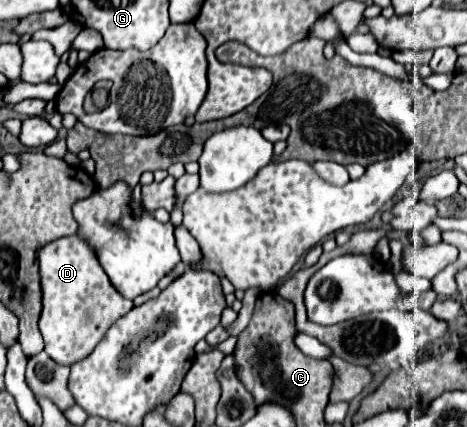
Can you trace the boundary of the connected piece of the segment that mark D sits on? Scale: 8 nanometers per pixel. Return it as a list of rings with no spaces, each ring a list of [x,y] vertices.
[[[78,235],[60,237],[44,245],[38,253],[38,261],[40,261],[40,275],[42,275],[42,303],[44,303],[40,315],[40,331],[46,343],[44,351],[50,355],[54,363],[70,367],[72,363],[86,359],[96,349],[100,339],[104,339],[108,327],[112,327],[116,319],[126,315],[134,307],[134,303],[130,299],[124,299],[116,291],[116,287],[112,287],[112,281],[108,279],[106,271],[100,267],[100,261],[96,259],[96,249],[90,243],[84,243],[84,239],[80,239]]]

